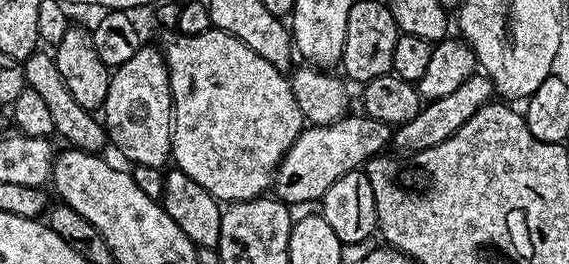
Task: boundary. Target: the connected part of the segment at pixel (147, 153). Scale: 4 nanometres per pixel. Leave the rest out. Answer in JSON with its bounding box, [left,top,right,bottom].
[101,45,173,167]

